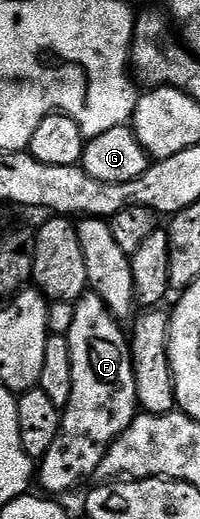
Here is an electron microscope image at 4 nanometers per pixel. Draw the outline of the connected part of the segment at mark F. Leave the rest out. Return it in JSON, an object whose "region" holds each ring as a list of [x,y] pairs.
{"region":[[[90,291],[84,293],[74,302],[74,307],[73,327],[69,327],[65,334],[73,363],[73,391],[69,395],[69,403],[61,410],[57,439],[53,439],[53,447],[49,447],[37,465],[37,481],[43,484],[42,492],[47,495],[67,493],[77,488],[87,476],[90,478],[107,454],[107,448],[131,426],[137,416],[135,372],[131,366],[128,334],[119,330],[120,322],[107,310],[97,294]]]}

